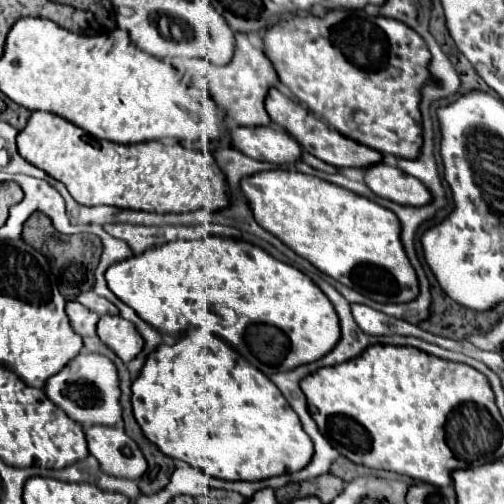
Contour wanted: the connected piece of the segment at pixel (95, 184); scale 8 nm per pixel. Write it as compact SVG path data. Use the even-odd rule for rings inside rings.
M33 111L29 125L17 135L17 145L21 157L25 157L29 163L35 163L39 169L43 169L57 181L61 181L67 187L67 191L73 195L73 199L81 205L113 205L121 209L135 209L149 213L189 213L197 209L219 211L231 205L227 179L223 171L217 167L213 155L203 153L201 149L187 149L175 141L169 143L147 141L137 145L99 141L59 115L47 111Z

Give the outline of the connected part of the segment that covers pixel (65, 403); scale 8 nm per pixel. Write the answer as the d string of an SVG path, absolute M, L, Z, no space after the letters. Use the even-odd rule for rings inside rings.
M79 353L45 385L47 397L81 425L115 425L121 421L119 379L115 365L99 353Z

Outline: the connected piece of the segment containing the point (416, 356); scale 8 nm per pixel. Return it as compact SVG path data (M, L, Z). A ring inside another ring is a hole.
M397 345L369 347L365 349L365 353L361 353L351 361L345 361L337 367L323 367L317 373L307 375L301 381L301 389L307 397L309 413L315 419L319 431L341 455L365 467L403 473L413 479L429 481L431 485L443 487L453 485L451 473L455 469L465 467L463 461L467 461L469 467L491 463L495 461L497 449L501 447L501 441L485 441L485 425L477 425L477 431L471 433L471 439L447 439L445 443L445 421L451 409L467 401L481 405L485 409L495 407L493 389L487 377L477 369L463 363L449 363L445 359L437 359L413 347L397 347Z

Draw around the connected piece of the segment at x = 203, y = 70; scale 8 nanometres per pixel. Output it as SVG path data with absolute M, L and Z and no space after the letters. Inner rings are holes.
M237 33L237 49L225 67L211 65L205 59L165 59L167 63L173 63L177 69L181 69L189 83L195 85L197 89L209 89L213 93L215 103L223 109L227 127L259 127L259 125L269 125L271 119L265 111L265 97L271 87L279 81L275 67L263 53L263 49L255 47L249 43L247 35Z

